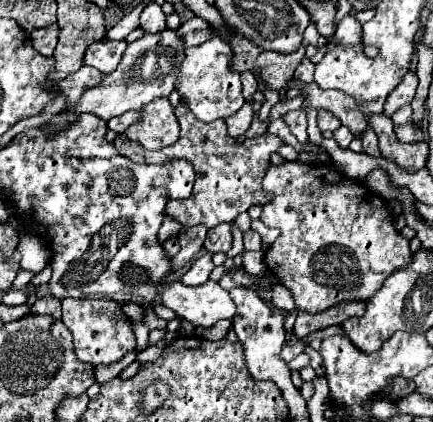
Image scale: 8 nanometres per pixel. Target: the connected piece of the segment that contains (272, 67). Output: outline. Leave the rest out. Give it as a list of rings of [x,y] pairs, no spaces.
[[[234,35],[230,39],[230,47],[234,51],[232,69],[242,71],[258,71],[260,77],[268,83],[270,89],[278,89],[280,97],[286,93],[286,81],[292,77],[294,69],[302,63],[306,49],[300,47],[294,53],[276,53],[276,51],[264,51],[256,47],[252,41],[248,41],[242,35]]]

